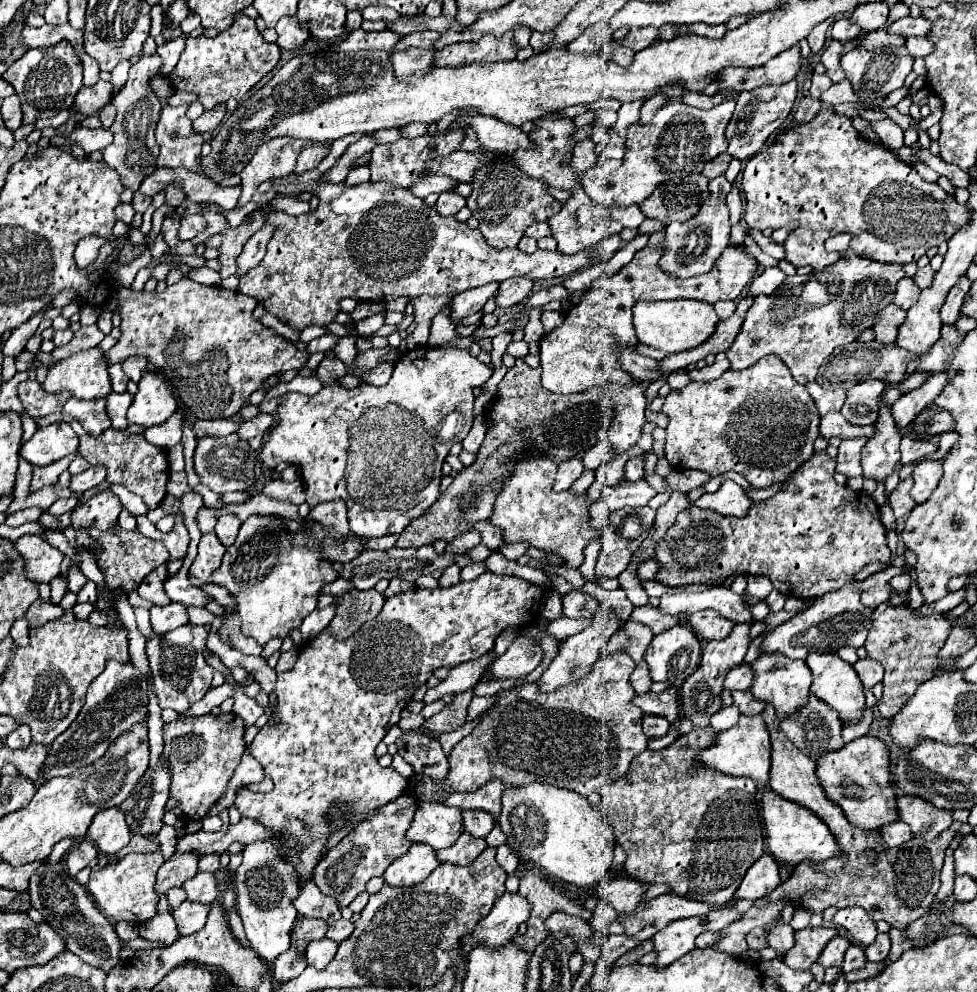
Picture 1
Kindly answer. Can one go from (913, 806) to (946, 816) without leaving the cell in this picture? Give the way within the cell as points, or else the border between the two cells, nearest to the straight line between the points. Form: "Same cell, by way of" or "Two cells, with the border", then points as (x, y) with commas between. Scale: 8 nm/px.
Same cell, by way of (930, 819)

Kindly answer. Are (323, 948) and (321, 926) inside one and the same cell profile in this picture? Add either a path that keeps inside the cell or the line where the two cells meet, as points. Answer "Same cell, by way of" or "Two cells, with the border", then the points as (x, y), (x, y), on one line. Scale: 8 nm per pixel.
Two cells, with the border (304, 957), (306, 949), (310, 944), (310, 941), (323, 939), (324, 937), (326, 937)

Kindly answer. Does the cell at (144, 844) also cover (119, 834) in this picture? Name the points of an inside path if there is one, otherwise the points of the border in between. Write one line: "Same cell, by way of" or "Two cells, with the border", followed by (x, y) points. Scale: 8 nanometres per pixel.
Two cells, with the border (113, 858), (120, 849), (123, 849), (130, 843), (133, 834)

